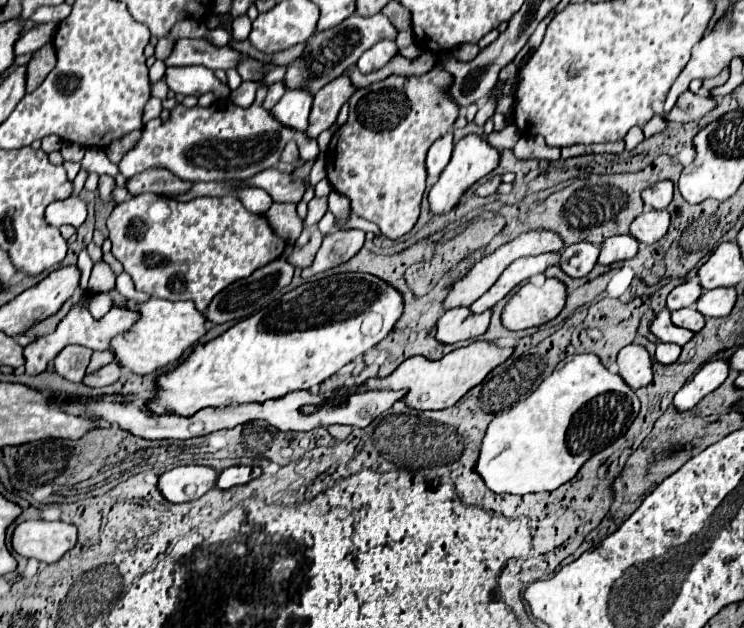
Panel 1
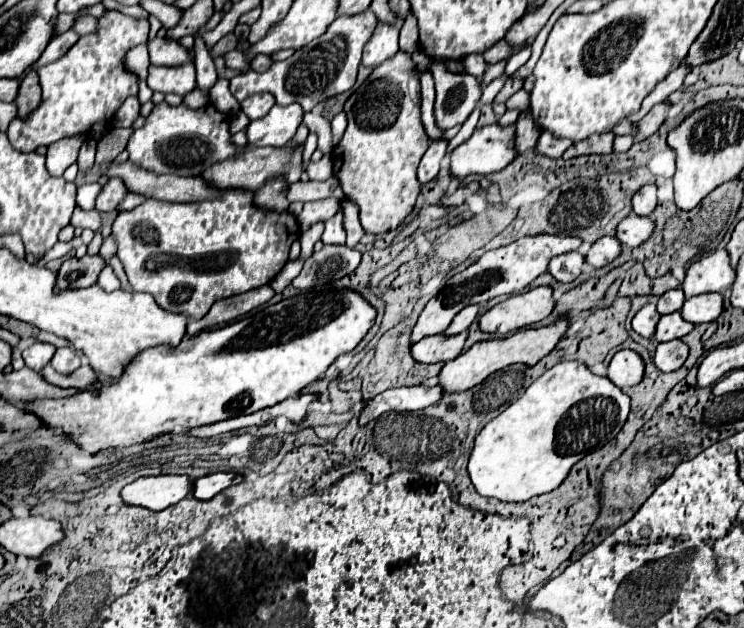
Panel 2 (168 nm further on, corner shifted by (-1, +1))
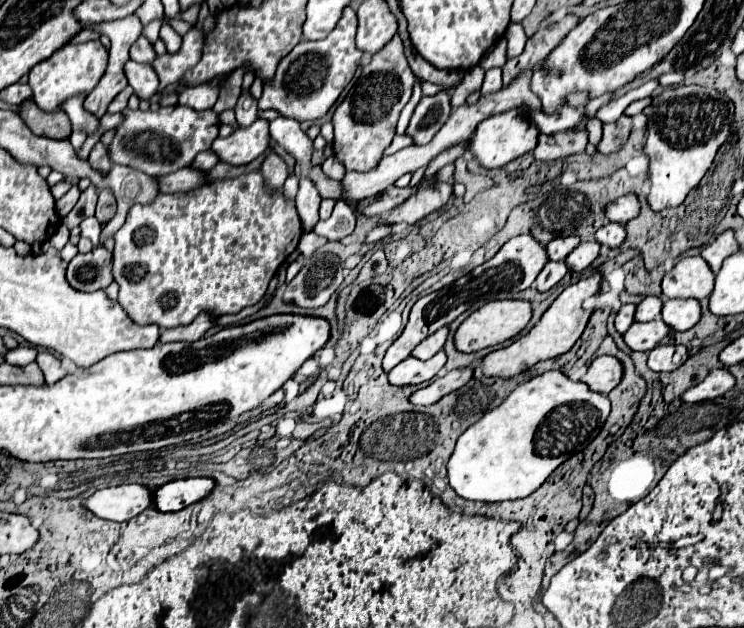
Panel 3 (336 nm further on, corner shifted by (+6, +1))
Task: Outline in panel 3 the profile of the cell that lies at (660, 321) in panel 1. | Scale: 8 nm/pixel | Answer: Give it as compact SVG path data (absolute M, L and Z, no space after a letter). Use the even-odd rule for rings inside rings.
M628 303L628 305L622 305L616 313L616 319L614 319L614 325L616 325L616 331L618 333L624 333L632 323L634 323L634 303Z

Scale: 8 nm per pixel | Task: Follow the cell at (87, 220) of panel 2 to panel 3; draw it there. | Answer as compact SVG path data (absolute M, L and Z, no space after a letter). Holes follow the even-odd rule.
M96 217L84 219L84 221L82 221L82 225L80 225L80 229L82 229L82 235L84 235L84 237L88 237L88 239L90 239L94 245L98 245L102 225L98 223L98 219L96 219Z

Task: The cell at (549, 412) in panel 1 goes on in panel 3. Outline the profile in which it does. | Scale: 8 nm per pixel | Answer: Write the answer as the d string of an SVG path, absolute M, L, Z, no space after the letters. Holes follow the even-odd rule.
M560 371L532 377L458 437L446 465L448 483L462 499L470 501L524 499L558 465L582 451L598 435L608 413L610 401L606 395L596 395L584 383L570 381Z

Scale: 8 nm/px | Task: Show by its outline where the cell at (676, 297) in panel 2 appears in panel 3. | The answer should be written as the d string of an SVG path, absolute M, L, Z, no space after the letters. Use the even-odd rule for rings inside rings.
M646 297L636 305L634 321L640 321L640 323L654 321L660 317L660 311L662 311L662 301L658 297Z

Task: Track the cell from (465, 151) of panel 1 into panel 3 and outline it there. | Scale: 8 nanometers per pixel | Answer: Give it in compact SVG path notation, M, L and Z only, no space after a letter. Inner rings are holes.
M510 109L504 113L498 113L486 121L482 121L474 133L474 137L470 139L468 149L476 155L476 159L486 167L486 169L494 169L494 167L504 167L506 163L510 163L516 157L522 157L530 151L534 151L534 147L538 145L538 127L532 123L532 119L528 119L530 115L524 109Z

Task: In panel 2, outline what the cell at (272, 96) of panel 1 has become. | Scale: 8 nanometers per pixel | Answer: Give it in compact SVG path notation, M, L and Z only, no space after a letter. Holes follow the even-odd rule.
M257 93L257 95L251 95L249 99L245 99L245 101L241 103L241 109L243 109L243 113L245 113L249 119L259 119L259 117L263 117L273 105L275 105L273 95L269 95L269 93Z

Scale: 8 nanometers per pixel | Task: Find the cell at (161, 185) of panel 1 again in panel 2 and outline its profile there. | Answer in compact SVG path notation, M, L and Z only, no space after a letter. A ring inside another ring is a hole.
M111 177L109 183L103 187L101 195L97 197L95 209L97 211L115 211L127 193L129 193L129 189L125 187L125 183L119 177Z

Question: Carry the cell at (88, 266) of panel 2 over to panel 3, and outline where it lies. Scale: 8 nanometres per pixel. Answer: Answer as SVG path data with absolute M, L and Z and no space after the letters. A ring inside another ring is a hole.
M94 247L90 253L78 253L66 271L68 283L78 291L106 289L112 277L112 253L106 247Z

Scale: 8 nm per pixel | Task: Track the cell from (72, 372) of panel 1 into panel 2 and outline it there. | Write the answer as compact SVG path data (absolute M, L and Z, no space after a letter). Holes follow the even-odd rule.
M59 347L51 359L51 367L57 371L57 373L63 373L63 375L69 375L73 373L75 369L81 367L81 357L71 349L71 347Z

